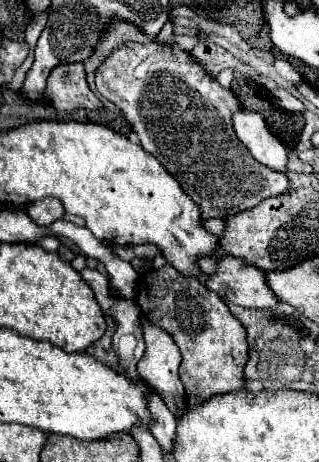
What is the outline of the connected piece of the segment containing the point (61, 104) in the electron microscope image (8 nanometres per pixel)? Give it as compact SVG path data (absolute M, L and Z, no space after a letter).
M59 64L47 78L45 96L51 100L55 110L71 112L75 108L101 108L91 88L85 82L83 64Z

